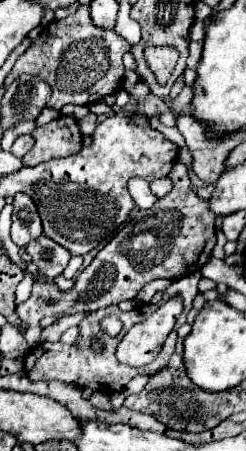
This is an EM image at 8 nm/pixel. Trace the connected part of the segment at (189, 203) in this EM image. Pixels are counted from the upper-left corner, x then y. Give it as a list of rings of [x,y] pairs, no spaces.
[[[176,161],[168,177],[172,179],[174,189],[166,197],[158,199],[152,209],[140,209],[134,219],[130,219],[122,227],[122,231],[118,231],[118,235],[112,237],[112,241],[102,251],[98,251],[94,261],[78,275],[76,287],[72,291],[58,293],[58,289],[48,283],[34,283],[32,295],[16,307],[20,321],[26,325],[24,337],[30,347],[36,347],[40,343],[38,321],[46,315],[64,317],[118,305],[124,299],[134,299],[146,283],[162,277],[178,279],[190,275],[194,271],[200,271],[200,267],[210,259],[210,253],[216,245],[216,215],[210,211],[210,203],[192,191],[188,169],[184,167],[184,163]]]

